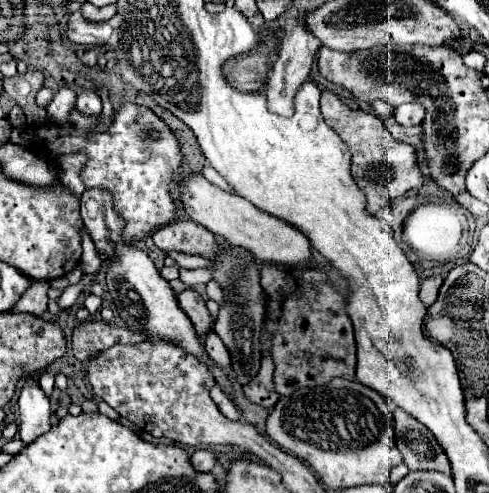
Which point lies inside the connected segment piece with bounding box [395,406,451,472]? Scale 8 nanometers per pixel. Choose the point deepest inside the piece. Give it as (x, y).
(420, 450)

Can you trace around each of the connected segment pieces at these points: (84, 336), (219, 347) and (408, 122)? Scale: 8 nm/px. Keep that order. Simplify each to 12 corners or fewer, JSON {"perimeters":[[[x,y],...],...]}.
{"perimeters":[[[103,320],[73,330],[73,354],[89,360],[117,344],[147,336]],[[215,332],[205,338],[205,350],[221,368],[231,364],[227,346]],[[419,102],[395,108],[401,126],[411,128],[423,122],[425,106]]]}

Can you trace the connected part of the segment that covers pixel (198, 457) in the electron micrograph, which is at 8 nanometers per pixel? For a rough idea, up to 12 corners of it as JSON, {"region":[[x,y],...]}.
{"region":[[197,450],[191,464],[197,472],[209,472],[215,466],[211,450]]}

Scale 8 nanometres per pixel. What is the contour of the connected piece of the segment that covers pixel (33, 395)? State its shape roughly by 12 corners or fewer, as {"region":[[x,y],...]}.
{"region":[[37,382],[19,396],[19,434],[31,444],[49,432],[49,398]]}

